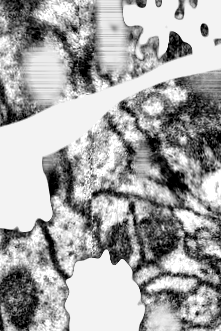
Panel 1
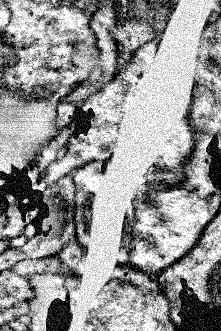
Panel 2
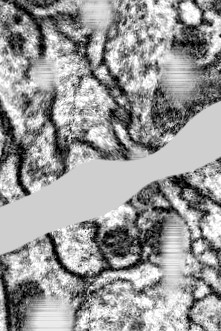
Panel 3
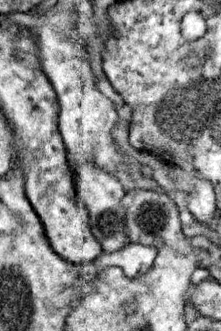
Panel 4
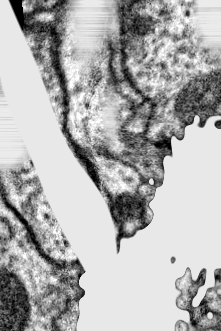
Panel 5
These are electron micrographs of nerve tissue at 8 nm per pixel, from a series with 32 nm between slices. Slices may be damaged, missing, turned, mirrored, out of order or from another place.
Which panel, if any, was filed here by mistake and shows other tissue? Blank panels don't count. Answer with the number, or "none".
none

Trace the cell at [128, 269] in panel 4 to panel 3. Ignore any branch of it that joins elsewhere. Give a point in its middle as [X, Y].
[144, 276]

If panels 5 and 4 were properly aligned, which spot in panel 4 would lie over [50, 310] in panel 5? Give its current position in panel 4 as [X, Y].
[61, 310]

